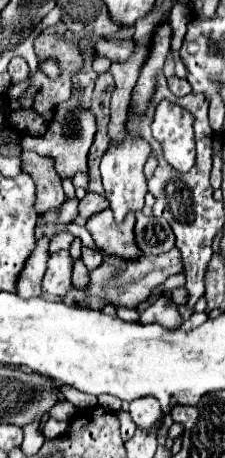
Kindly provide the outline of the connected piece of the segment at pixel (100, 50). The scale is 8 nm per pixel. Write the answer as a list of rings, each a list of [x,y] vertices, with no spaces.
[[[98,37],[92,43],[92,51],[96,55],[104,55],[110,61],[120,61],[120,63],[126,61],[132,55],[132,49],[134,49],[132,39],[104,39],[104,37]]]

